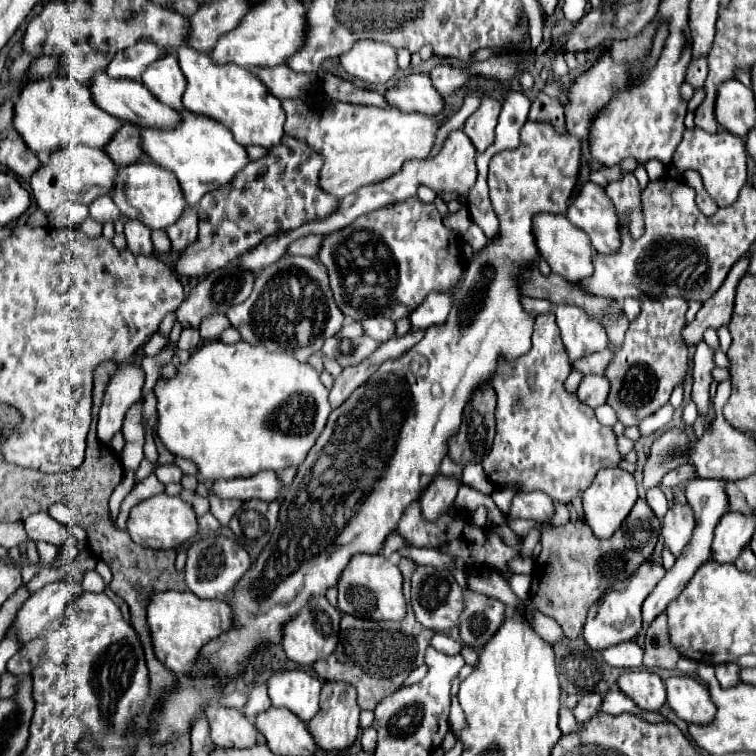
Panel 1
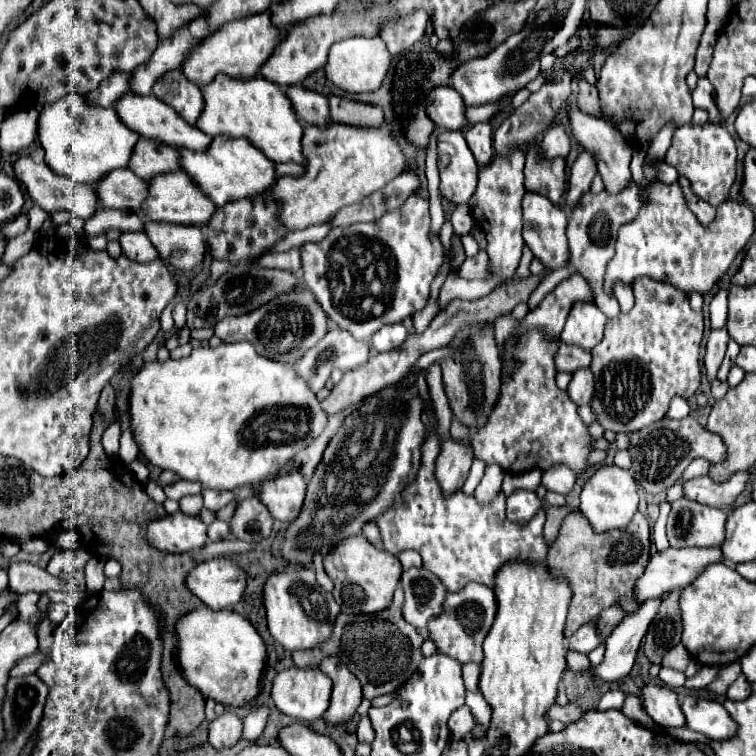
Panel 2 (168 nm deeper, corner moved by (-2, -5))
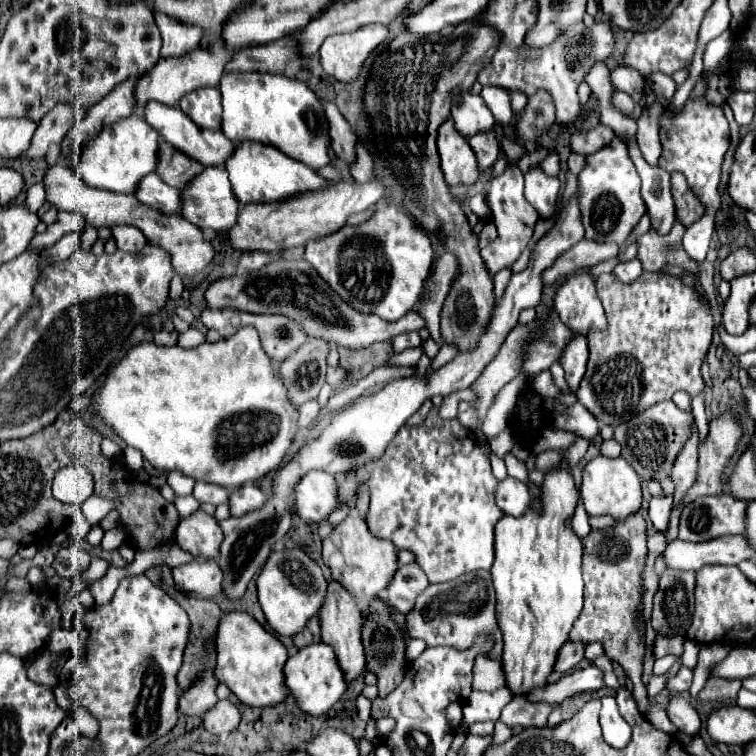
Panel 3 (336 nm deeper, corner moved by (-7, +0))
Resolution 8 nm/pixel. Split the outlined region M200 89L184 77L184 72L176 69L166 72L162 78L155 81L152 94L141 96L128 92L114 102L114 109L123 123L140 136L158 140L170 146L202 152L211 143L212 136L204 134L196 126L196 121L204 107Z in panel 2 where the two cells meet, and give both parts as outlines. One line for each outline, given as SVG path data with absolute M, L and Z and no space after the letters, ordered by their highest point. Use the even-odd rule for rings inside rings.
M180 69L166 72L158 78L152 88L152 95L174 108L188 125L196 125L203 111L204 101L200 87L197 87Z
M128 92L123 94L121 98L118 98L118 101L114 102L114 109L127 127L135 130L140 136L145 136L145 138L151 138L152 140L163 142L163 144L199 152L206 150L207 146L211 143L212 136L204 134L196 125L188 125L188 122L180 118L174 108L160 101L155 95L141 96Z

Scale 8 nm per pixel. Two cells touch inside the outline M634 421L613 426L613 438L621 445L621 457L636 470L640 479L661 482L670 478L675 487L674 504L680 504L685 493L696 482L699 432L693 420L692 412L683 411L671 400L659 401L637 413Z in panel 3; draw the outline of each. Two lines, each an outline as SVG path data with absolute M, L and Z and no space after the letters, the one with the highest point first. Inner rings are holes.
M671 400L659 401L637 413L634 421L613 426L613 438L621 445L621 457L628 461L632 469L636 470L640 479L650 479L661 482L669 478L672 467L675 465L676 455L683 448L684 442L691 436L693 420L692 412L683 411Z
M693 421L691 426L691 436L684 442L683 448L676 455L675 465L669 475L675 487L673 494L674 504L680 504L685 493L696 482L697 459L698 459L699 432L697 424Z

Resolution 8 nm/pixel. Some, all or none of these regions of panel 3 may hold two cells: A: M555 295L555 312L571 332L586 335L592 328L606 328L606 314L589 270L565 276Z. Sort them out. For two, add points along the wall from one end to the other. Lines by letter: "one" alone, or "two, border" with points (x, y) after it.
A: one

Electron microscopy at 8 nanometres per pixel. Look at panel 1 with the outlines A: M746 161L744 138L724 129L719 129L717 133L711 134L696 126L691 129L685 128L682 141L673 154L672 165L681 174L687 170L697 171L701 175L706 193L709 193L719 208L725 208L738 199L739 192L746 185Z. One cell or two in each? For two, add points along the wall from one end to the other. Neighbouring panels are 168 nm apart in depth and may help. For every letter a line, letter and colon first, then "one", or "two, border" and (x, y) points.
A: one

